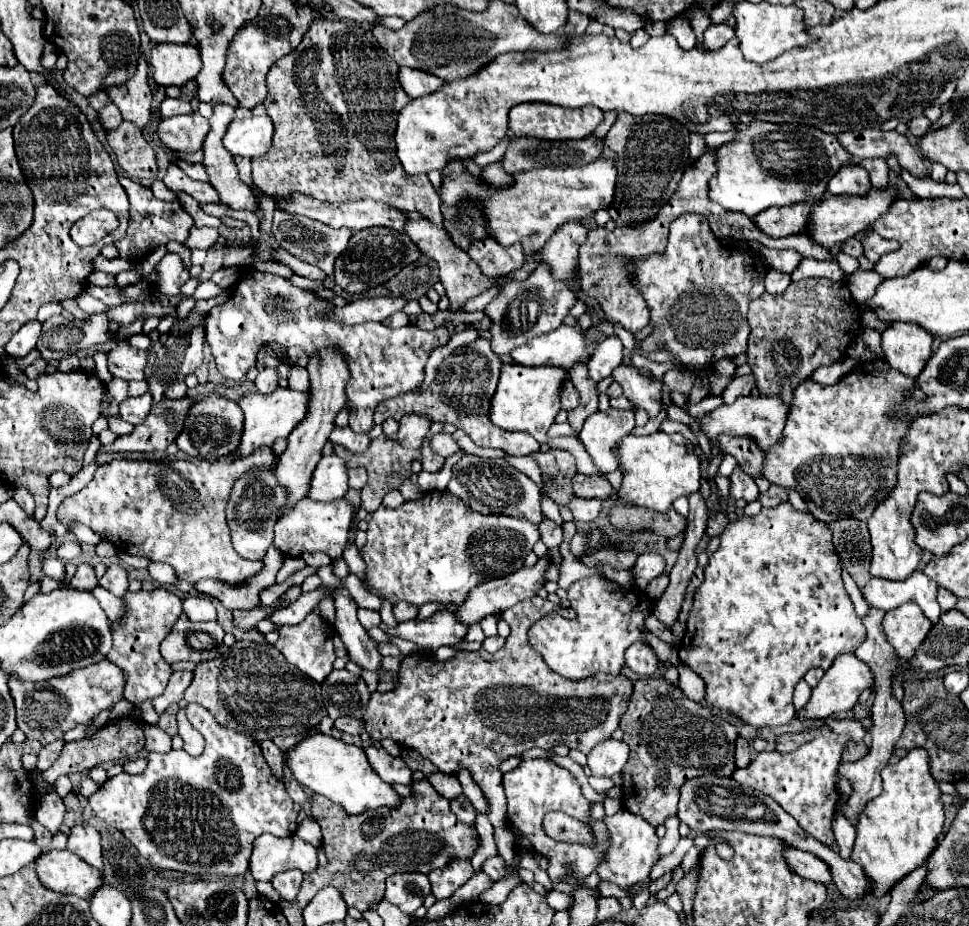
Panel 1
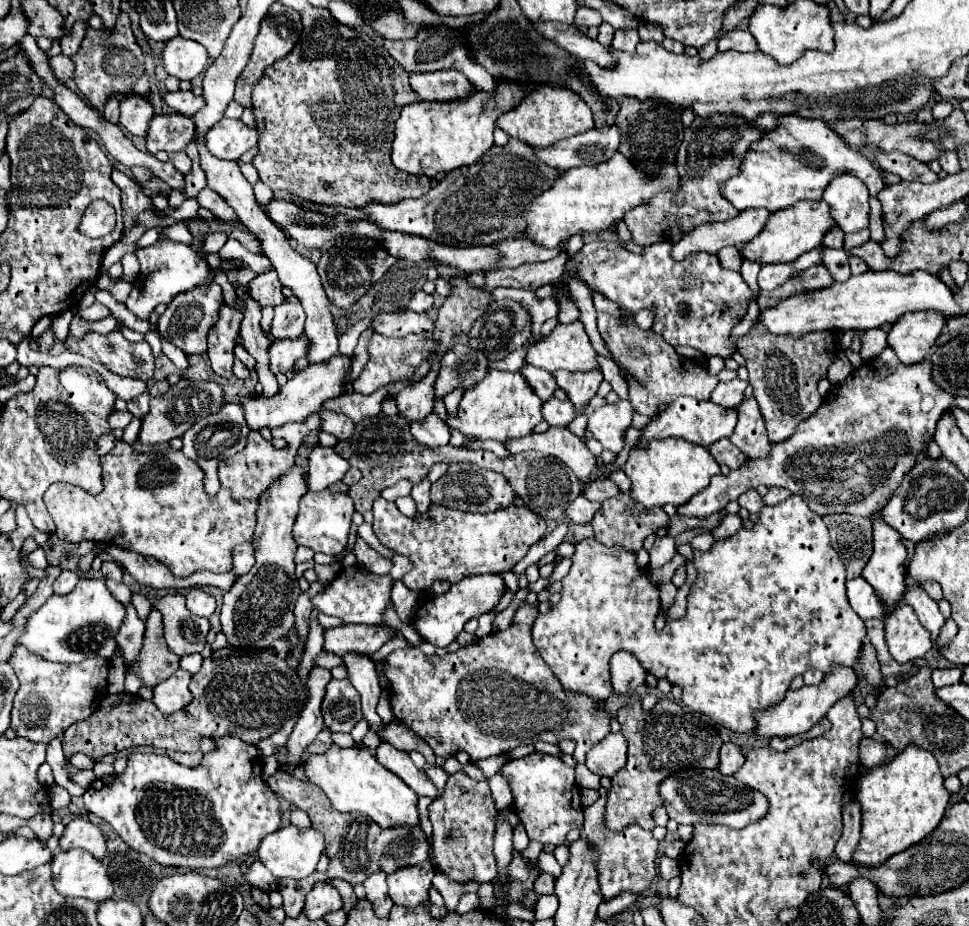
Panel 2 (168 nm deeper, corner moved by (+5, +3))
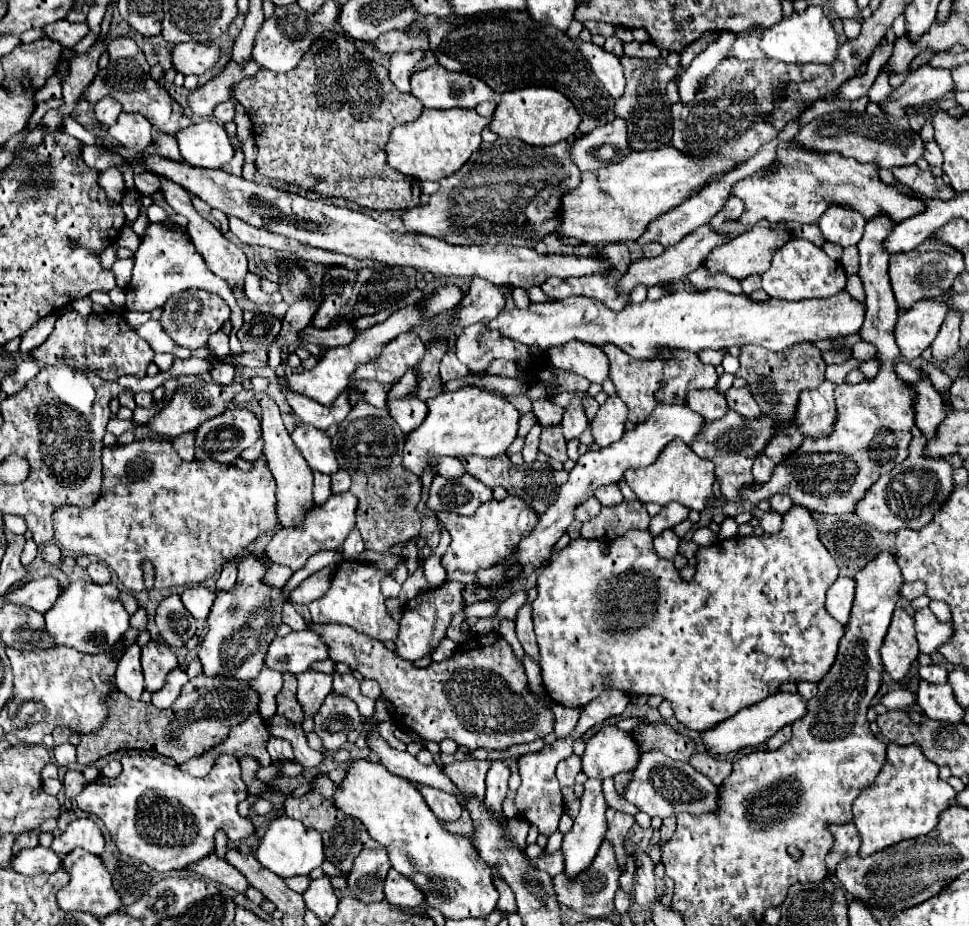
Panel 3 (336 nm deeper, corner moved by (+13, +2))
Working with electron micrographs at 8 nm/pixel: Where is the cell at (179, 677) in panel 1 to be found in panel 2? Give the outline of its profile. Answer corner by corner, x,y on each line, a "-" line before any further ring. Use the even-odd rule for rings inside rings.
178,669
172,677
162,681
160,685
154,687
154,699
152,703
162,711
162,713
174,713
180,711
184,705
190,703
192,695
188,689
190,683
190,673
184,669

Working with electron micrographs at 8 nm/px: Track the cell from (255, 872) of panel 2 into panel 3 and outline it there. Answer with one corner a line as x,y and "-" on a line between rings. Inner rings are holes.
216,854
206,856
204,860
198,860
196,864
190,864
186,870
192,874
198,874
200,878
206,876
208,880
220,882
236,892
246,892
246,888
248,888
248,880
236,868
232,868
228,862
218,858

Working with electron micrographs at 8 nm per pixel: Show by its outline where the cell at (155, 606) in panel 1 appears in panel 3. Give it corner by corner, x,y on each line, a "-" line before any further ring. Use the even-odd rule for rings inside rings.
150,640
142,648
142,668
144,668
144,682
146,682
148,692
160,690
164,686
166,674
176,666
178,666
178,660
170,646
158,648
158,644

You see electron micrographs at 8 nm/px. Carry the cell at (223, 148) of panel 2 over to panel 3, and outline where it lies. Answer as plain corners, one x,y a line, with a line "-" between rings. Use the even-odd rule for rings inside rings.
202,120
178,130
176,140
184,162
190,166
220,168
234,156
224,126
214,120

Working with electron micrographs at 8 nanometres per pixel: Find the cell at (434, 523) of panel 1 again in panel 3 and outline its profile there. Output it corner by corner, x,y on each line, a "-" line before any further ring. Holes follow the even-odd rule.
506,496
500,502
490,500
488,504
482,504
472,516
460,516
456,512
440,512
438,518
450,530
452,536
452,542
446,554
442,556
442,566
446,568
446,572
454,570
476,572
508,560
520,538
528,536
538,522
538,514
518,496

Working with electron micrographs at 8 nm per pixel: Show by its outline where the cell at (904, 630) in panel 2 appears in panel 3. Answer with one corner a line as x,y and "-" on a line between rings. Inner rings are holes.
896,608
882,646
884,670
890,674
892,680
902,680
910,672
916,658
918,644
914,632
914,618
908,612

